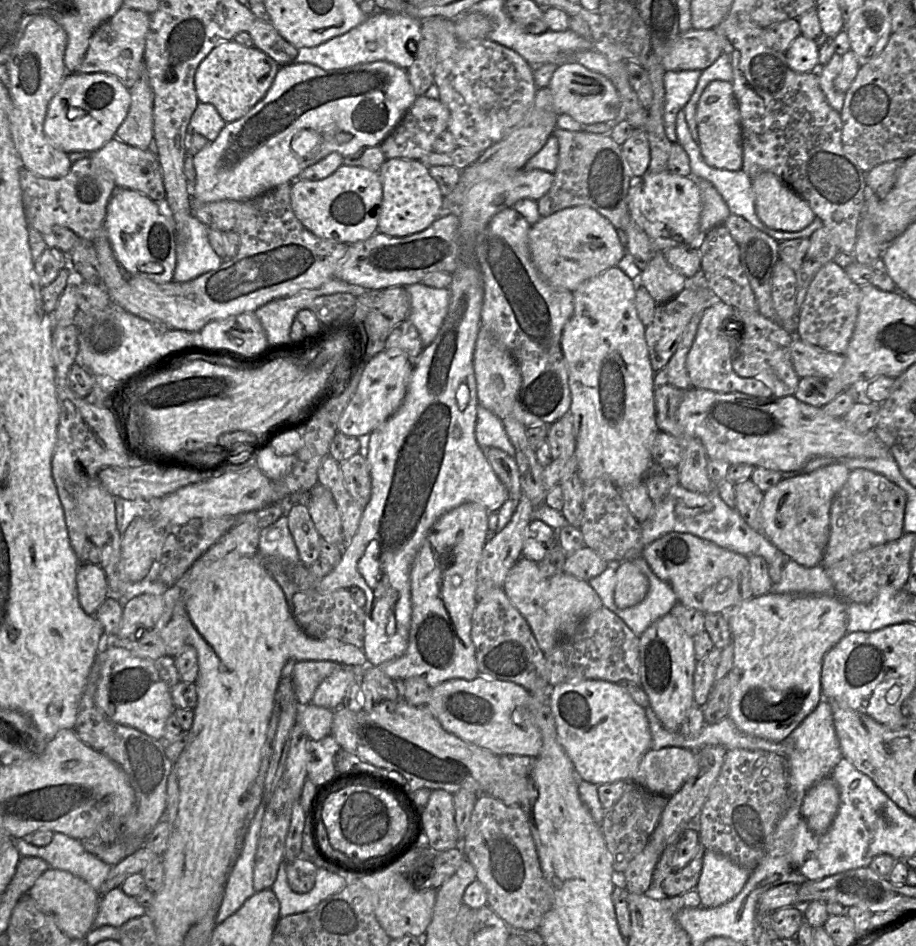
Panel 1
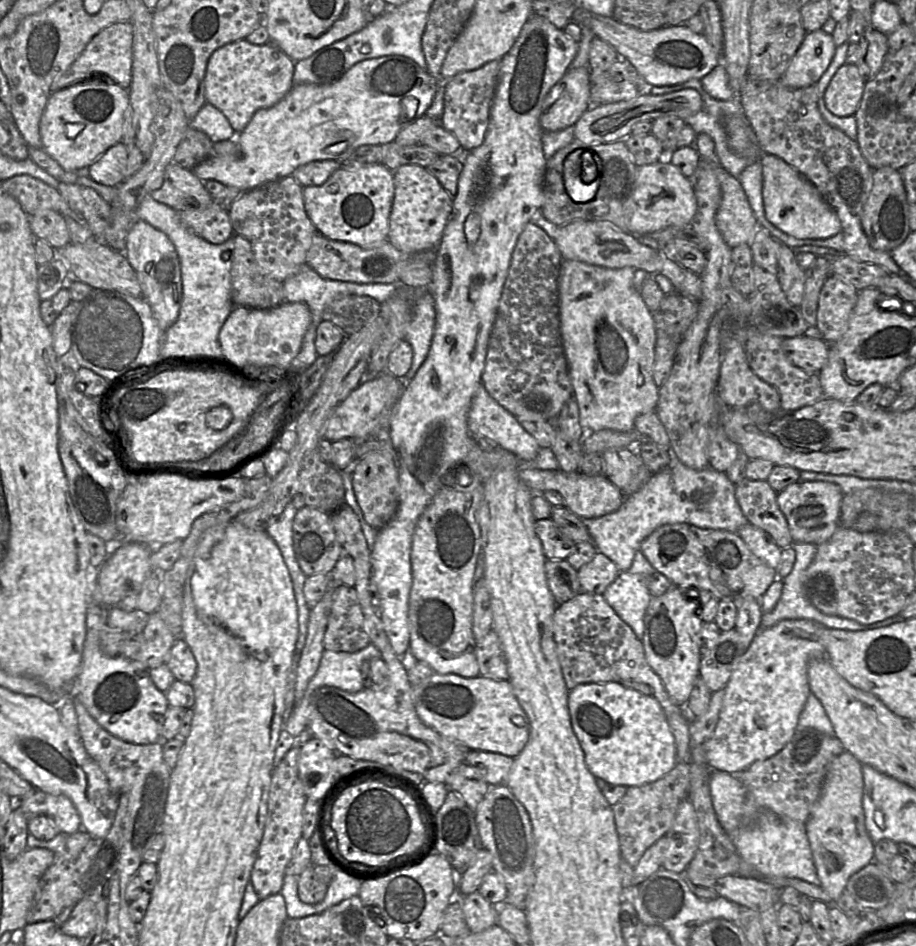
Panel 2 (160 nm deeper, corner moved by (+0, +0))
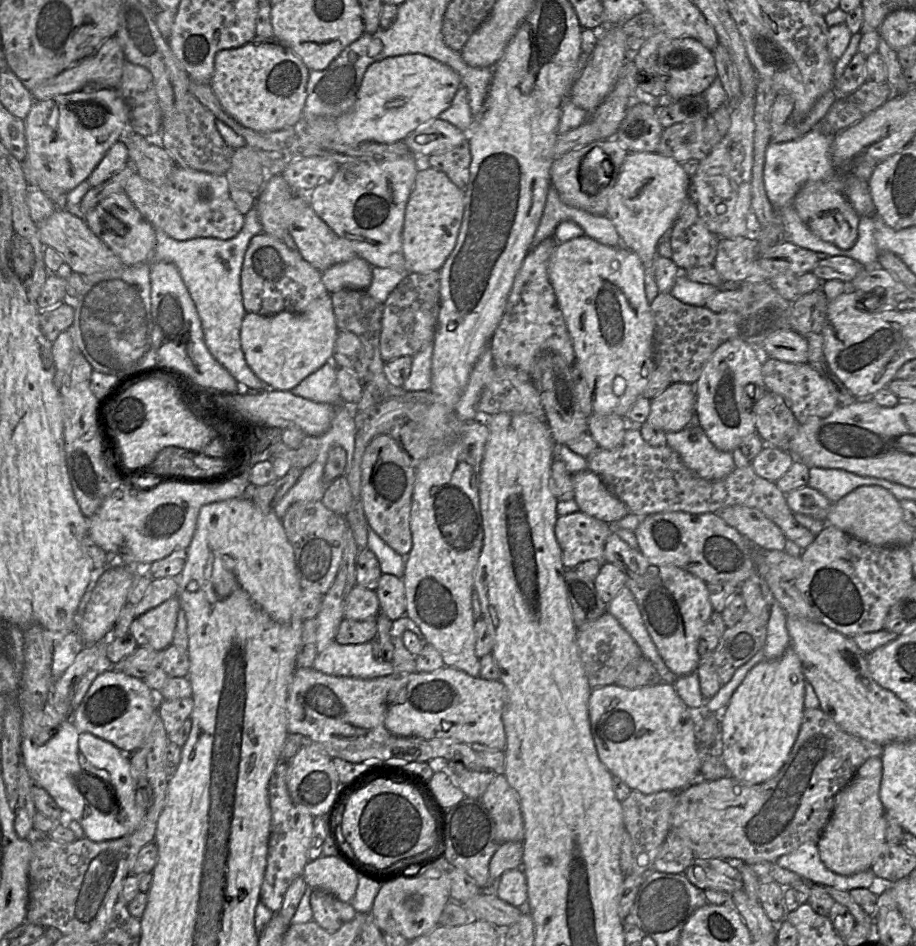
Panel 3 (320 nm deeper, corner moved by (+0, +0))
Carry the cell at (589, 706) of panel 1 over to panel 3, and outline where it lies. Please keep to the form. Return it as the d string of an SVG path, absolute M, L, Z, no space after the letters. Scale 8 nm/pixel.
M661 681L654 686L647 686L635 689L627 689L616 684L610 684L599 688L592 689L588 702L589 720L591 733L595 747L601 762L607 767L614 777L620 778L631 790L643 794L654 794L661 791L679 792L687 786L696 782L700 777L702 759L699 754L696 737L695 722L691 716L690 708L680 698L673 684Z

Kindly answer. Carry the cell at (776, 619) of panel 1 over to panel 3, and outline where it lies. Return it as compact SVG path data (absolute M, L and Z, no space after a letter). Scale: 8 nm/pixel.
M792 646L780 658L764 659L749 671L721 719L721 758L731 777L760 784L782 768L800 731L805 710L805 682L801 661Z

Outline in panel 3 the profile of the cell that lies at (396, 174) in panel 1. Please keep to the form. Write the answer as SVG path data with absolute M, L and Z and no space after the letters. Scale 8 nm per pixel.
M431 166L418 170L415 183L405 208L402 247L407 273L439 271L453 251L464 214L464 189L458 188L442 171Z

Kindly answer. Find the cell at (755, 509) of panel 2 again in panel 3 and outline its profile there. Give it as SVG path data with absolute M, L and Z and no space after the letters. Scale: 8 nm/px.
M627 428L623 443L612 450L598 448L588 458L588 467L628 507L630 513L647 516L654 513L683 511L691 514L717 513L723 508L741 505L761 511L801 549L810 546L816 536L800 525L788 507L785 494L774 482L756 474L751 465L735 468L719 480L708 480L691 471L668 445L653 447L645 442L639 428Z

